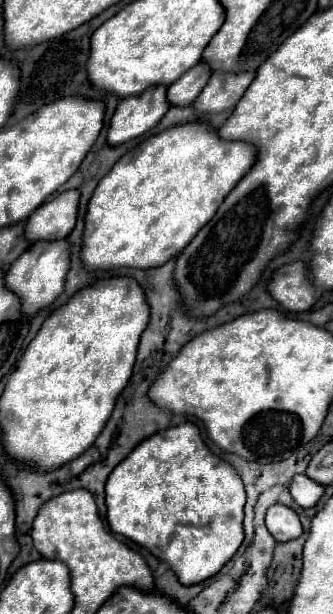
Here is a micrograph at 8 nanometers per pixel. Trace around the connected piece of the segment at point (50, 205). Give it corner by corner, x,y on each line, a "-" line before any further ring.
65,191
59,197
55,197
55,201
47,201
45,205
41,205
41,209
37,209
37,213
33,213
33,217
29,217
29,221
25,223
25,239
33,245
35,241
59,241
65,239
75,221
77,221
77,203
79,203
79,193
77,191

